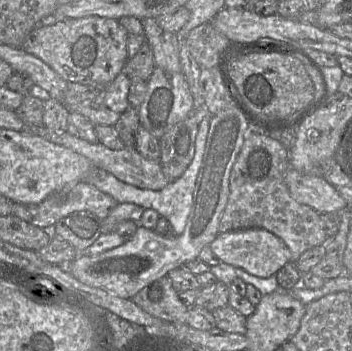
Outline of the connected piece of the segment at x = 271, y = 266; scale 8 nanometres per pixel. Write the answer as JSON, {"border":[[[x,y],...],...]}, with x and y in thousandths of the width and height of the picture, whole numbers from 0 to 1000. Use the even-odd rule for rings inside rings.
{"border":[[[702,650],[622,664],[597,692],[628,749],[682,764],[716,786],[764,792],[824,744],[824,712],[801,681],[744,650]]]}

